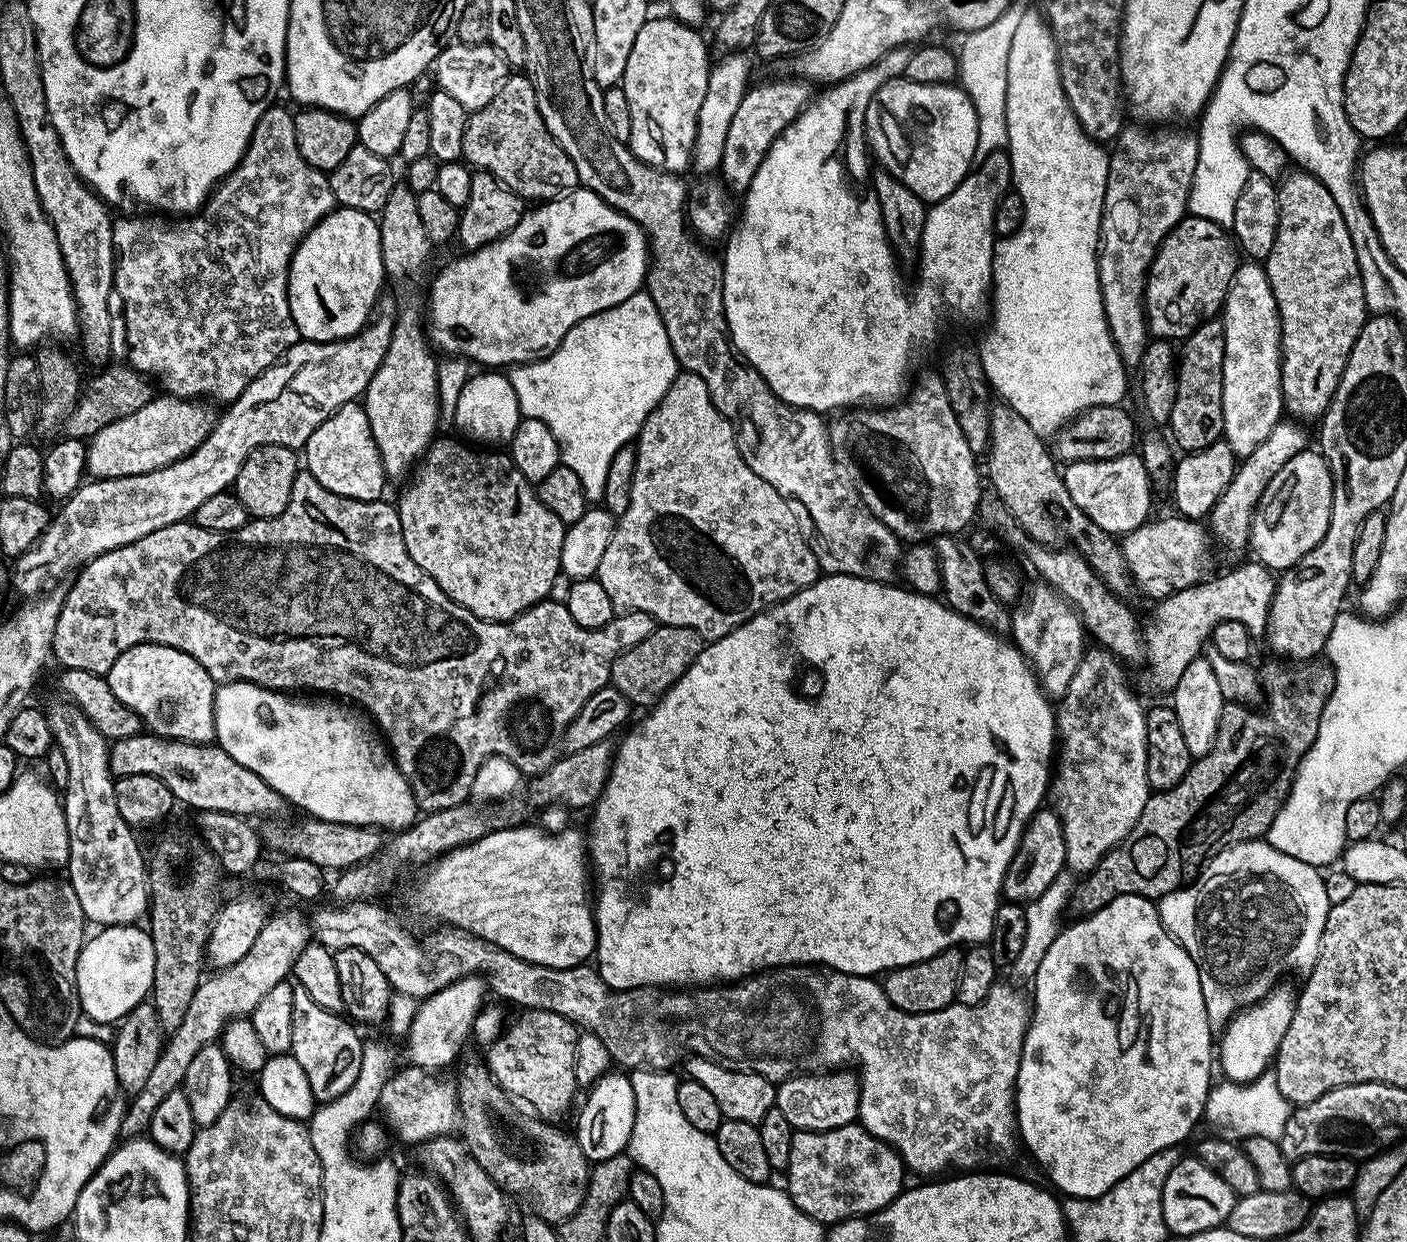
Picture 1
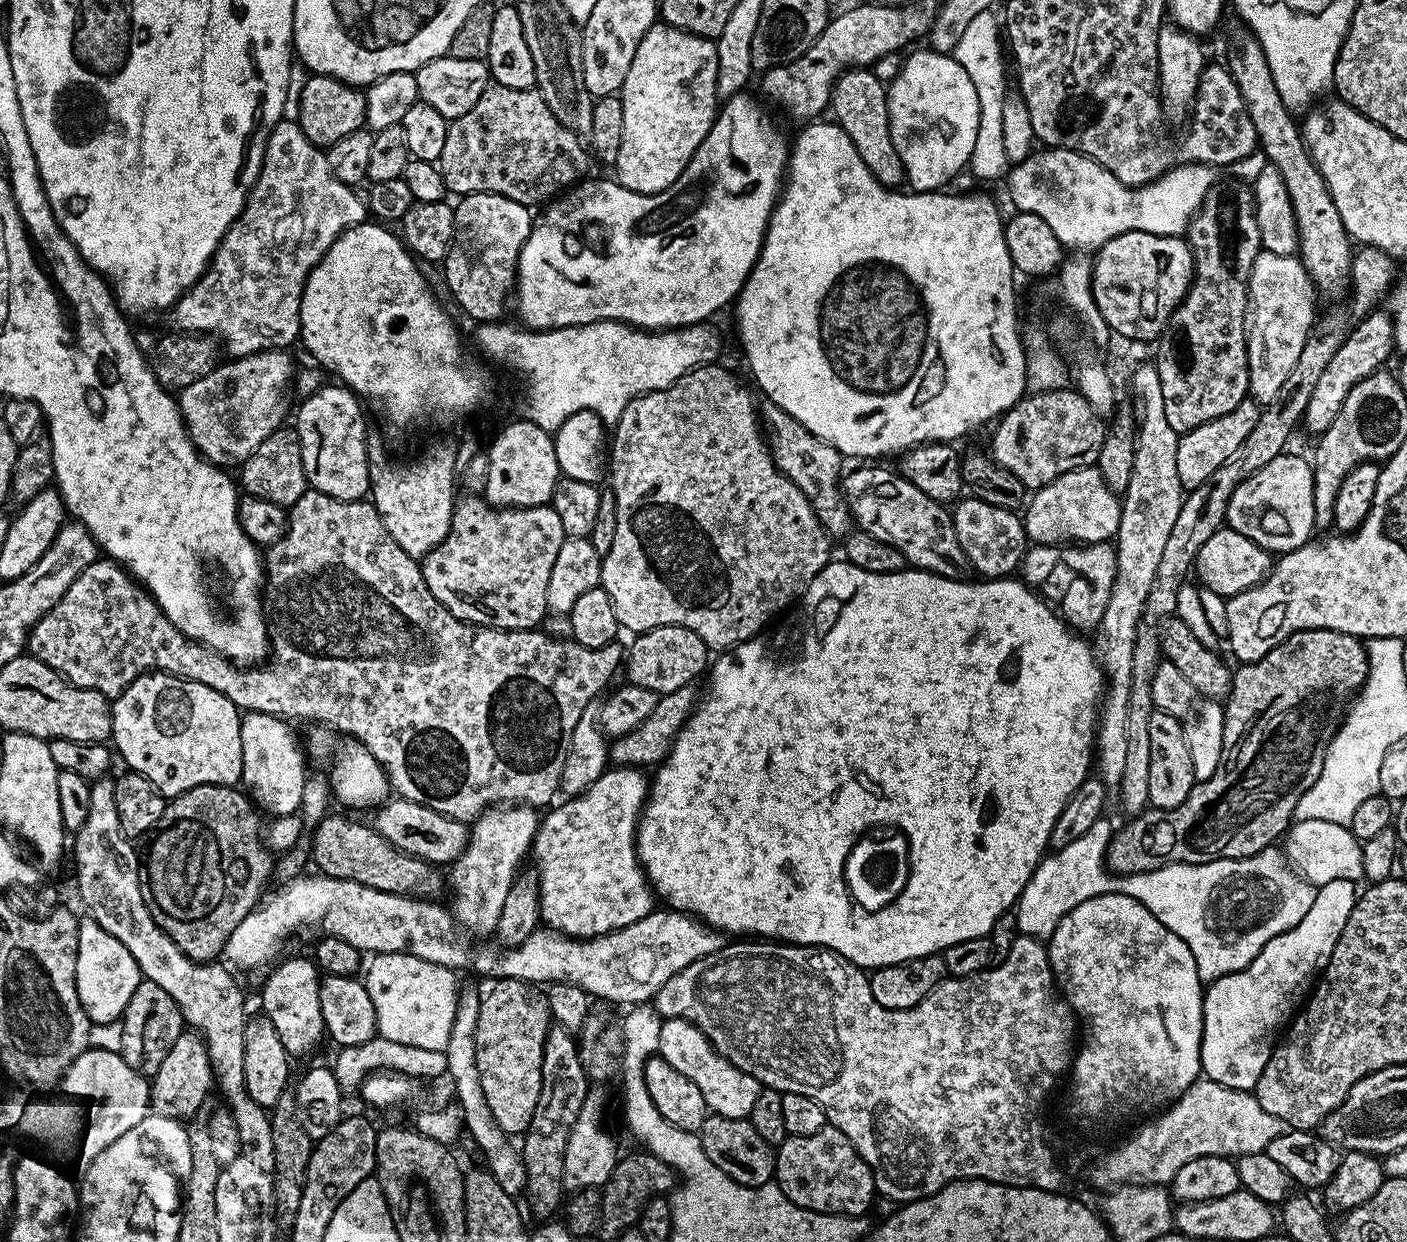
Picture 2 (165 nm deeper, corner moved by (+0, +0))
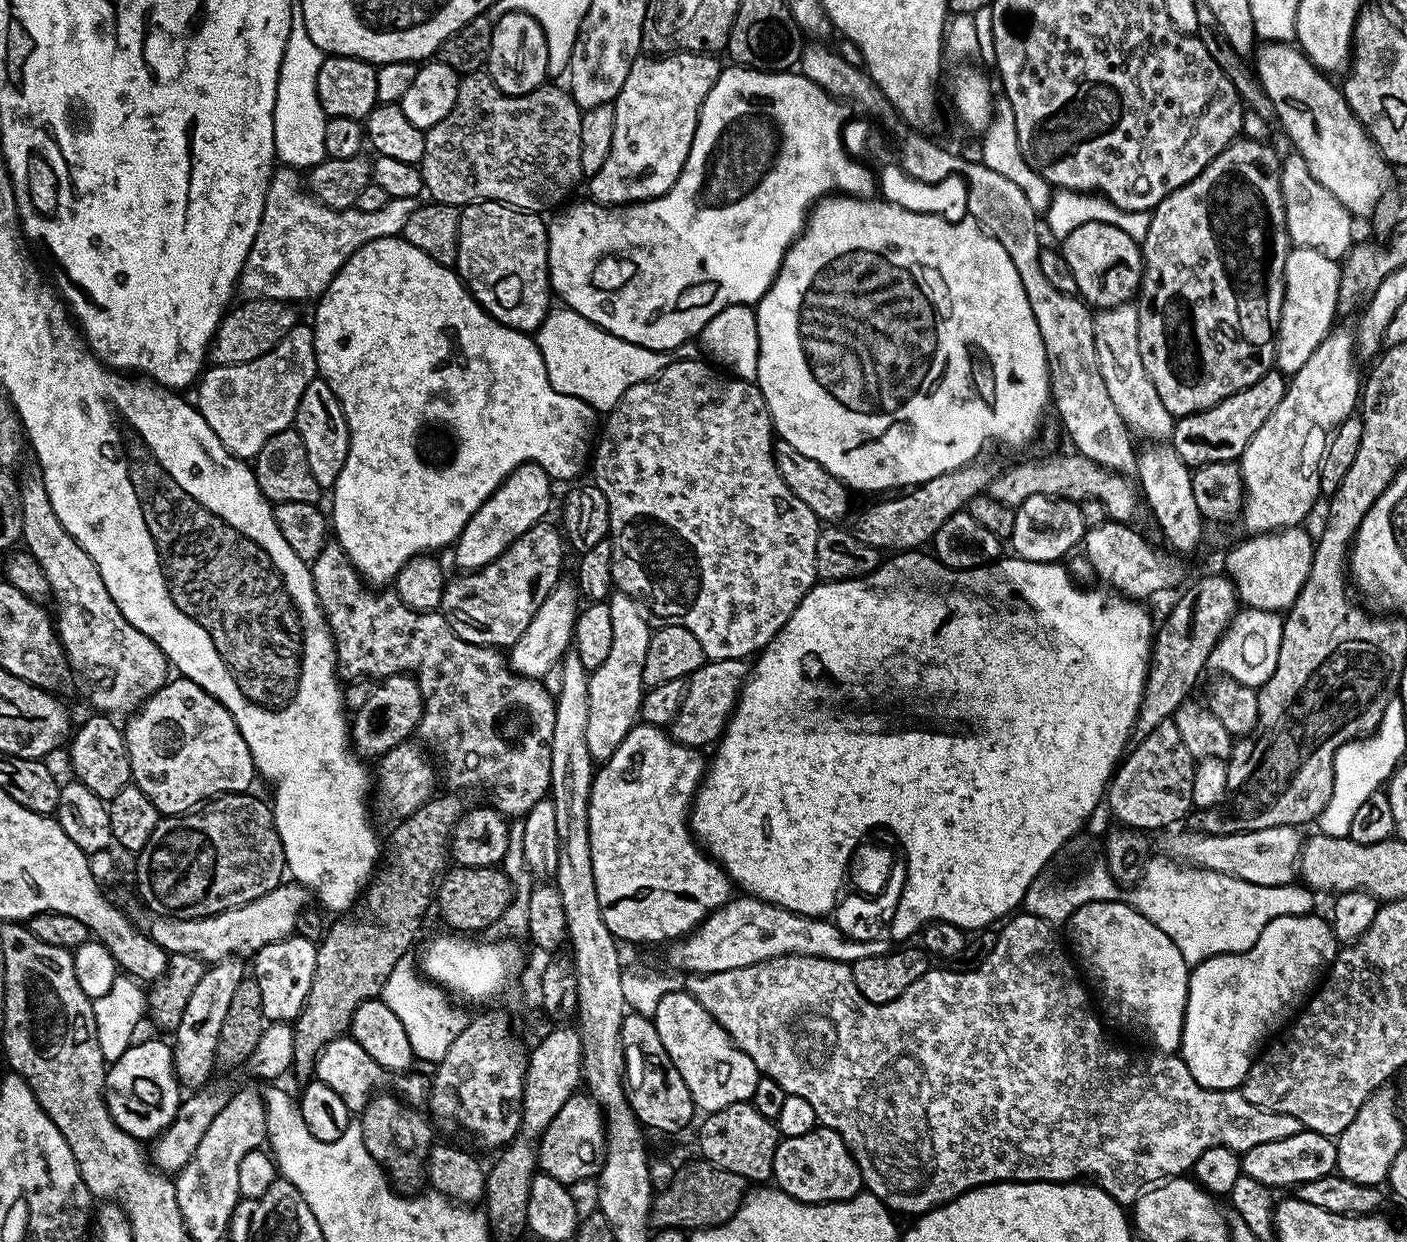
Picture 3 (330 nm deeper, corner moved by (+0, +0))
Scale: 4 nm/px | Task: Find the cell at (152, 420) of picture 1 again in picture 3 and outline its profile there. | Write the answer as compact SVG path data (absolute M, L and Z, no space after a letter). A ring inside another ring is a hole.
M304 322L297 323L274 350L254 358L254 362L242 362L238 366L212 366L201 375L195 389L194 403L202 418L218 434L222 446L241 460L251 461L282 430L293 427L298 402L306 394L306 386L317 379L316 347L314 331Z

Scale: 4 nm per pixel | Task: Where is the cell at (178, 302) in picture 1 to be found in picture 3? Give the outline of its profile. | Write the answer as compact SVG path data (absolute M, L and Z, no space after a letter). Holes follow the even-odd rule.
M283 166L277 167L272 173L258 234L254 234L250 254L246 258L238 281L238 292L244 300L281 300L293 306L301 306L300 304L306 303L307 300L319 301L332 279L340 273L344 263L357 250L366 246L366 242L374 242L378 238L400 236L407 220L410 219L410 214L414 214L418 206L417 198L389 198L382 210L364 212L355 206L339 210L327 208L311 191L306 190L305 181L303 184L300 176L301 173L297 169Z

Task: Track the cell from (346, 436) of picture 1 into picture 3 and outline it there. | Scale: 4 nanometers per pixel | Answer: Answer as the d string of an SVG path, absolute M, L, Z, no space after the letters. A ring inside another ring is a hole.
M323 378L314 379L310 386L306 386L306 394L302 394L302 402L298 402L294 427L306 446L306 458L310 458L310 474L314 474L314 482L318 482L321 490L331 489L338 474L342 474L342 466L346 466L350 430L346 426L346 414L334 390L330 390Z

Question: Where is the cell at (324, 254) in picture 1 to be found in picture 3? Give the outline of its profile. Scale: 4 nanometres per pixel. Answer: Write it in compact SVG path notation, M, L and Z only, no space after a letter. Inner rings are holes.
M400 236L366 242L366 246L362 246L344 263L342 270L332 279L315 308L316 367L330 390L334 390L346 414L346 426L350 430L350 450L346 454L346 466L342 466L342 474L338 474L330 489L330 528L340 549L347 554L348 561L369 585L387 585L384 583L387 580L388 583L395 581L402 566L410 558L435 553L435 548L444 548L447 544L448 547L455 545L466 522L470 522L478 506L482 506L482 502L486 502L486 498L490 498L490 494L494 494L498 485L518 466L542 466L542 470L546 470L546 474L556 482L572 480L583 468L585 471L589 467L590 457L594 452L594 437L598 432L596 409L574 396L558 394L558 390L550 386L546 362L542 362L542 354L535 339L527 332L519 332L499 324L490 313L484 311L483 306L476 303L467 286L460 281L451 267L434 262L434 258L430 258L430 254L422 254L418 246L410 246L410 242Z

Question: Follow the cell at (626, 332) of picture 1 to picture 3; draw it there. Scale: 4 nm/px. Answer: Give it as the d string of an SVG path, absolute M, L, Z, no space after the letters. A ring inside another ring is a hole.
M563 306L553 307L549 311L542 326L536 329L534 339L542 354L542 362L546 362L546 374L550 378L550 386L554 386L558 394L574 396L577 400L586 402L600 414L611 412L622 398L622 394L630 390L630 386L659 376L664 371L666 363L665 353L643 348L634 342L626 342L604 328L599 328L594 322L582 318L582 314L578 314L572 308Z

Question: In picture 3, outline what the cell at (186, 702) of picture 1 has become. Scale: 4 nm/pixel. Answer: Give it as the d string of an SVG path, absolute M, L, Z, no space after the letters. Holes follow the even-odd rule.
M169 679L127 720L128 724L123 725L124 741L130 754L133 781L142 790L142 794L154 802L161 817L188 813L213 797L231 792L247 793L252 788L252 779L257 779L258 773L246 746L246 738L242 738L230 710L206 694L206 690L202 690L202 686L193 680Z

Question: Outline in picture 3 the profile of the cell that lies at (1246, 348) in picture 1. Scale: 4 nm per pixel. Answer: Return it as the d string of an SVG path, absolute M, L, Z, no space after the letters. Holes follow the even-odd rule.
M1293 247L1286 258L1284 301L1280 323L1276 326L1275 367L1285 374L1302 370L1310 354L1333 331L1332 319L1338 316L1341 265L1326 258L1316 248Z

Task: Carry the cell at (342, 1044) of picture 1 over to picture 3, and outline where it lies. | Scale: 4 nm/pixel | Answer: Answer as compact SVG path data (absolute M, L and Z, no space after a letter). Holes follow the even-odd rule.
M299 934L284 936L281 940L270 942L254 953L258 990L262 990L262 1010L265 1021L282 1020L294 1022L304 1008L314 982L314 962L316 961L317 941L307 940Z

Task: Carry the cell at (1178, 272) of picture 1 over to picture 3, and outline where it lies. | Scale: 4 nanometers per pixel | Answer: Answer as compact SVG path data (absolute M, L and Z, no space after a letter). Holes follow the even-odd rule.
M1102 221L1085 222L1059 241L1058 251L1066 258L1070 274L1074 274L1076 292L1093 309L1129 303L1139 293L1140 280L1144 276L1144 254L1141 245L1118 226Z

